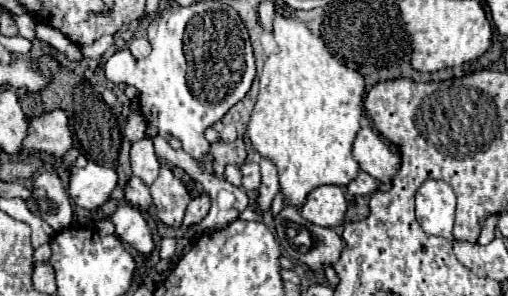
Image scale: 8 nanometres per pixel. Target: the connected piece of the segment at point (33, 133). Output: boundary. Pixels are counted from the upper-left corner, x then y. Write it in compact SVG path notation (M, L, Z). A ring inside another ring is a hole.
M54 110L30 120L30 134L26 136L26 148L44 150L54 156L64 156L72 148L72 132L68 116L62 110Z

